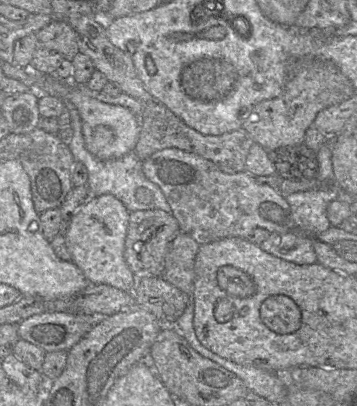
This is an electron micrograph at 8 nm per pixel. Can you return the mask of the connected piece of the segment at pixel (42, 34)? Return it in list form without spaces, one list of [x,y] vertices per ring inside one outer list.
[[[53,20],[36,34],[39,47],[54,50],[66,59],[72,59],[79,52],[78,34],[65,20]]]

